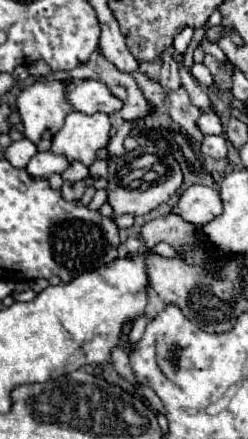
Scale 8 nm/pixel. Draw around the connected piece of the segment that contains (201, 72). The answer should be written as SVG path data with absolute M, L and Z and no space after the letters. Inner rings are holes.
M193 64L191 74L197 78L197 82L199 82L201 86L211 86L211 84L213 84L213 78L211 78L209 70L207 70L203 64Z

